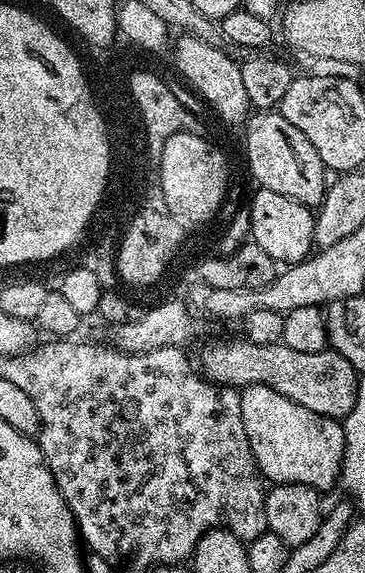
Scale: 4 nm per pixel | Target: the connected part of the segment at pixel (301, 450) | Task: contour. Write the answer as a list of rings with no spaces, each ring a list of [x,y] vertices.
[[[262,384],[246,387],[242,391],[239,403],[241,404],[245,432],[251,445],[251,455],[254,456],[255,463],[258,464],[259,472],[264,479],[275,484],[292,482],[293,484],[314,486],[320,492],[326,491],[326,486],[333,485],[335,478],[337,482],[343,465],[345,439],[343,427],[336,419],[314,414],[309,408],[289,400],[283,394],[278,394],[272,386]]]

